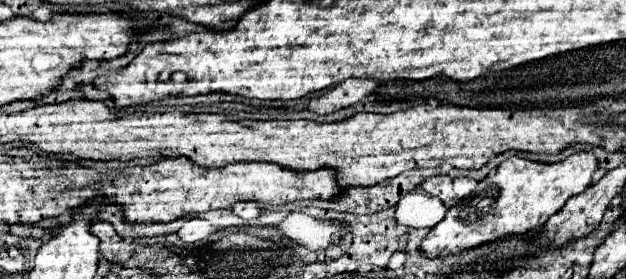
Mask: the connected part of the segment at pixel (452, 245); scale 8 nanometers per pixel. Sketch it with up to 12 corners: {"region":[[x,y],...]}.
{"region":[[512,155],[430,229],[426,257],[534,231],[598,161]]}

